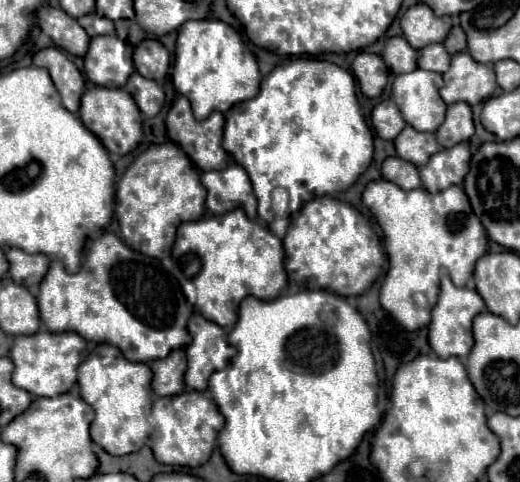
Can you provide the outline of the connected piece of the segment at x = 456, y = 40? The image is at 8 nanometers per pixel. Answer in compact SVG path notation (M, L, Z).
M459 25L451 27L451 31L449 31L447 39L443 41L443 45L445 45L445 49L447 49L451 55L455 55L455 53L459 53L459 51L465 51L465 49L467 49L465 31L463 31Z

